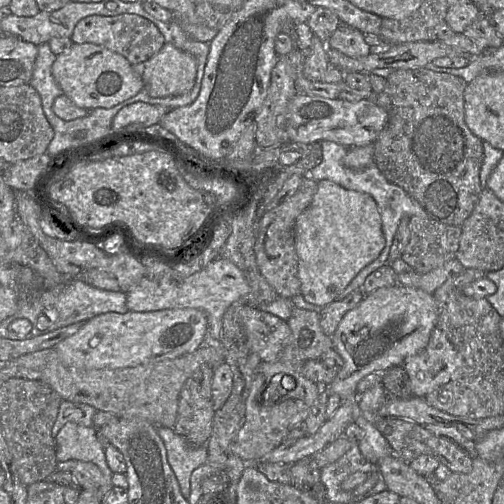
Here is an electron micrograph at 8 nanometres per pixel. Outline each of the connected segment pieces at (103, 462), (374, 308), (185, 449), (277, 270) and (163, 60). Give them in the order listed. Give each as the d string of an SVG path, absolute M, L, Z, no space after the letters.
M66 423L55 437L56 460L92 462L102 472L102 484L98 487L98 496L103 499L113 487L113 472L109 468L102 444L97 439L94 426L85 427L75 423Z
M395 284L365 295L354 309L343 316L331 336L332 349L340 355L343 365L333 381L322 388L328 394L337 394L342 401L353 404L353 422L363 431L358 447L362 456L371 463L377 464L394 452L375 424L363 416L358 404L357 383L368 374L386 372L403 365L406 358L422 351L437 321L438 305L433 294Z
M157 426L157 433L165 445L167 460L177 478L180 491L183 497L188 499L192 471L207 462L206 444L191 447L173 428Z
M303 177L296 193L282 205L266 212L262 217L257 232L254 252L257 266L279 297L292 298L300 294L301 285L298 278L298 258L294 244L294 225L298 216L308 208L317 191L317 183Z
M165 43L150 59L133 65L149 96L163 98L182 95L195 85L197 61L193 55Z

